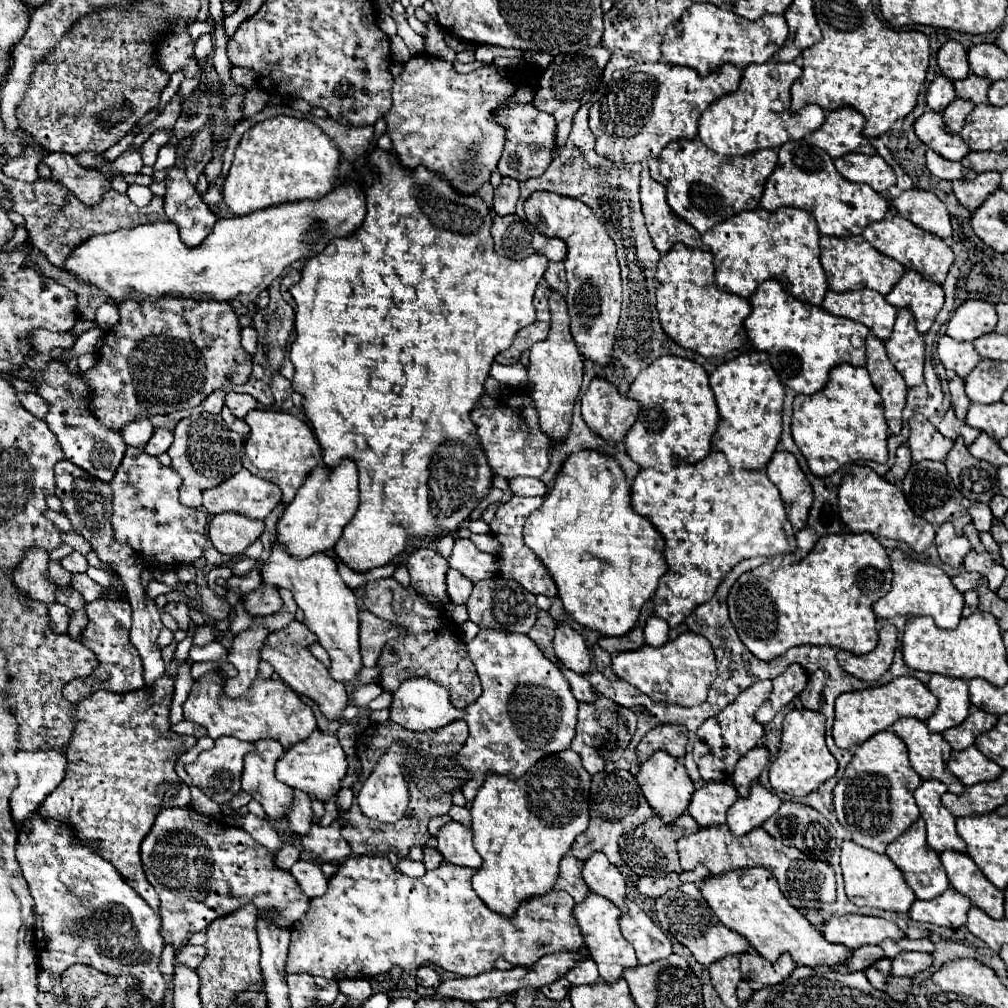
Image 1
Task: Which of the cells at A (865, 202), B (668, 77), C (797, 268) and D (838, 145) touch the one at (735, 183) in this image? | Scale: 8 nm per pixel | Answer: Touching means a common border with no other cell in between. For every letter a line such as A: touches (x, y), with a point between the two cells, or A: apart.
A: touches (769, 176)
B: touches (668, 144)
C: touches (729, 217)
D: apart

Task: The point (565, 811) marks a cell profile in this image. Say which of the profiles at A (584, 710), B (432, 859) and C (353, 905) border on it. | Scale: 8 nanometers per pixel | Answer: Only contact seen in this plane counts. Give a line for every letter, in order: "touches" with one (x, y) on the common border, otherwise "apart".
A: touches (581, 761)
B: apart
C: touches (494, 910)

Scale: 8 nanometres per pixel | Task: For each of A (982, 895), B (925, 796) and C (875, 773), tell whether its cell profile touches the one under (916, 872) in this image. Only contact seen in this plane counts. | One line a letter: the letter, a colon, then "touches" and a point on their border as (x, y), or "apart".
A: touches (944, 869)
B: touches (926, 837)
C: touches (899, 835)

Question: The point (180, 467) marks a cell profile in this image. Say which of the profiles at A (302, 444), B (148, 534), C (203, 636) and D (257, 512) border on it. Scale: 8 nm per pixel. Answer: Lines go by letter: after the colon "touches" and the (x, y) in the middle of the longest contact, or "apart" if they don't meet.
A: touches (242, 453)
B: touches (178, 490)
C: apart
D: touches (217, 485)

